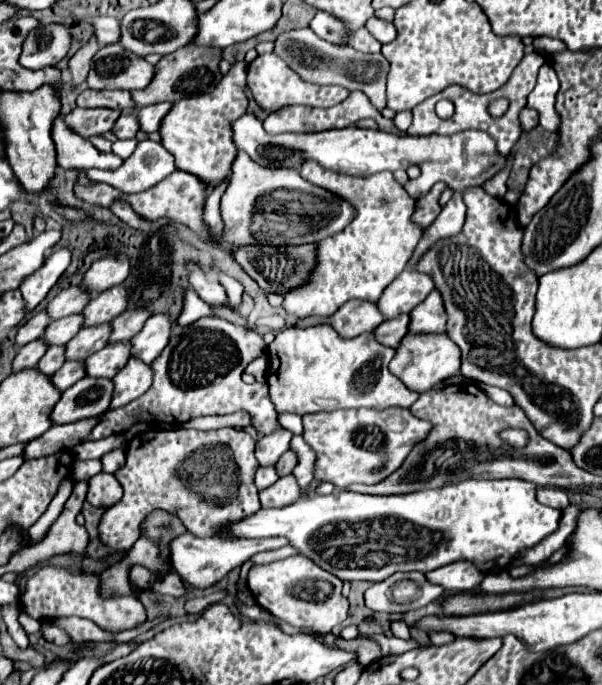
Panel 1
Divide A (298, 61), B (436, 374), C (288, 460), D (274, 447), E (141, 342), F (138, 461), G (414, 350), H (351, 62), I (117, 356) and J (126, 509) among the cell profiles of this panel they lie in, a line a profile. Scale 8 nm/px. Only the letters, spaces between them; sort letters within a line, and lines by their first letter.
A H
B G
C
D
E
F J
I

